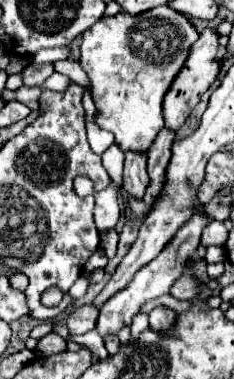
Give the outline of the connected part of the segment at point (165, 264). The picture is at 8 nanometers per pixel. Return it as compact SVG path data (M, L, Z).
M193 214L191 220L187 224L183 224L179 228L179 232L175 234L175 238L171 238L171 242L165 246L165 250L153 258L153 262L149 262L147 266L143 266L139 270L139 274L135 274L135 278L123 288L119 290L115 296L111 296L103 306L101 306L101 314L97 320L97 332L105 338L109 334L115 334L123 328L123 324L131 324L131 318L135 314L139 314L139 308L149 302L155 300L163 294L169 294L171 284L181 276L183 268L185 268L185 260L197 250L199 240L201 240L201 232L203 228L209 224L209 216L201 216L201 214Z

